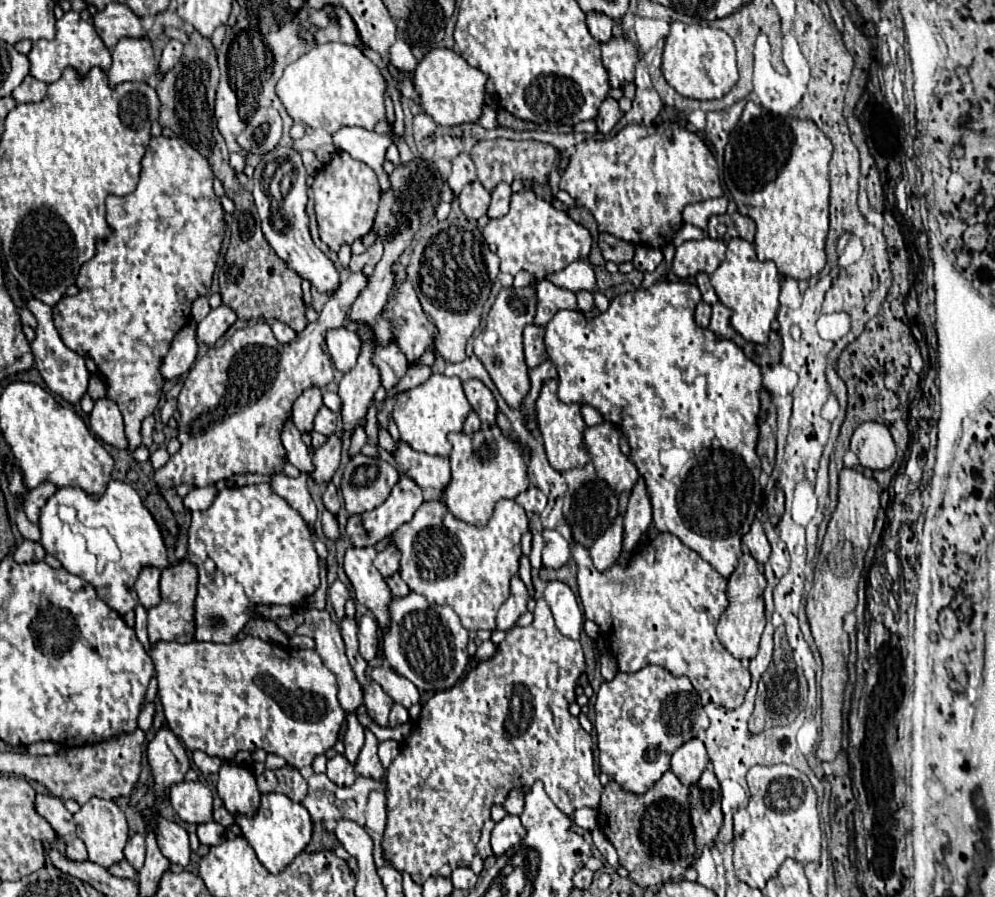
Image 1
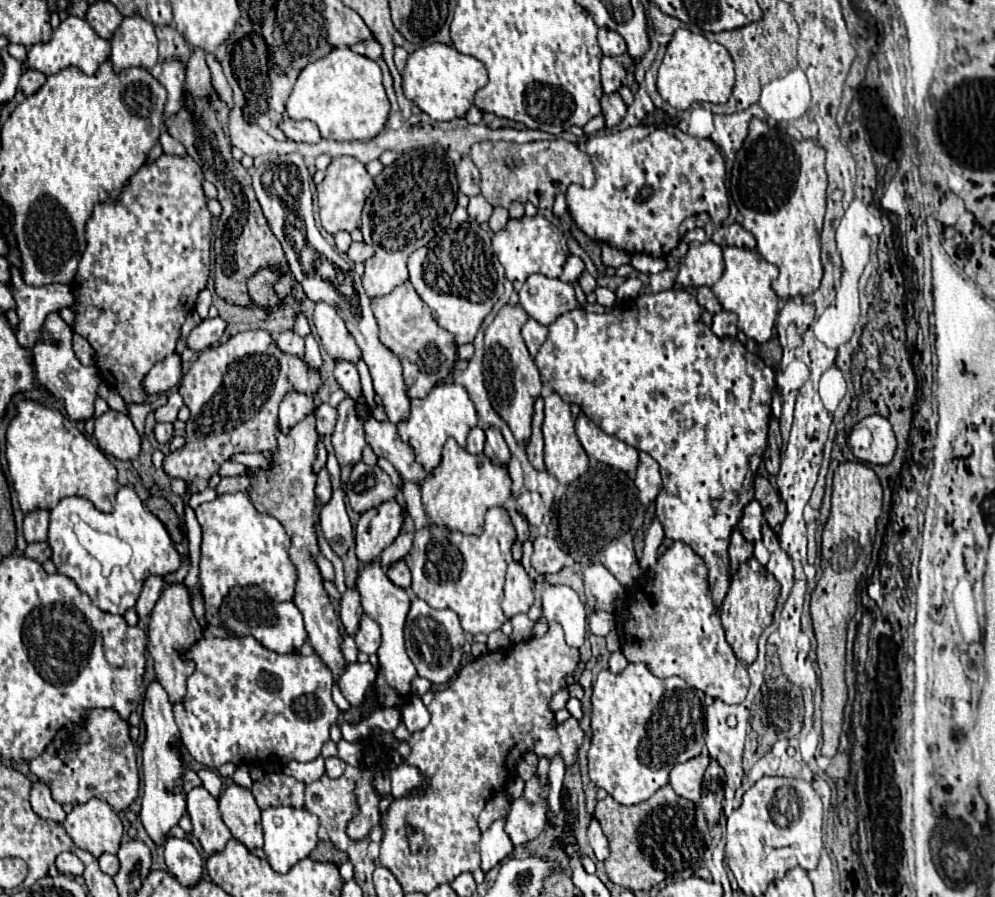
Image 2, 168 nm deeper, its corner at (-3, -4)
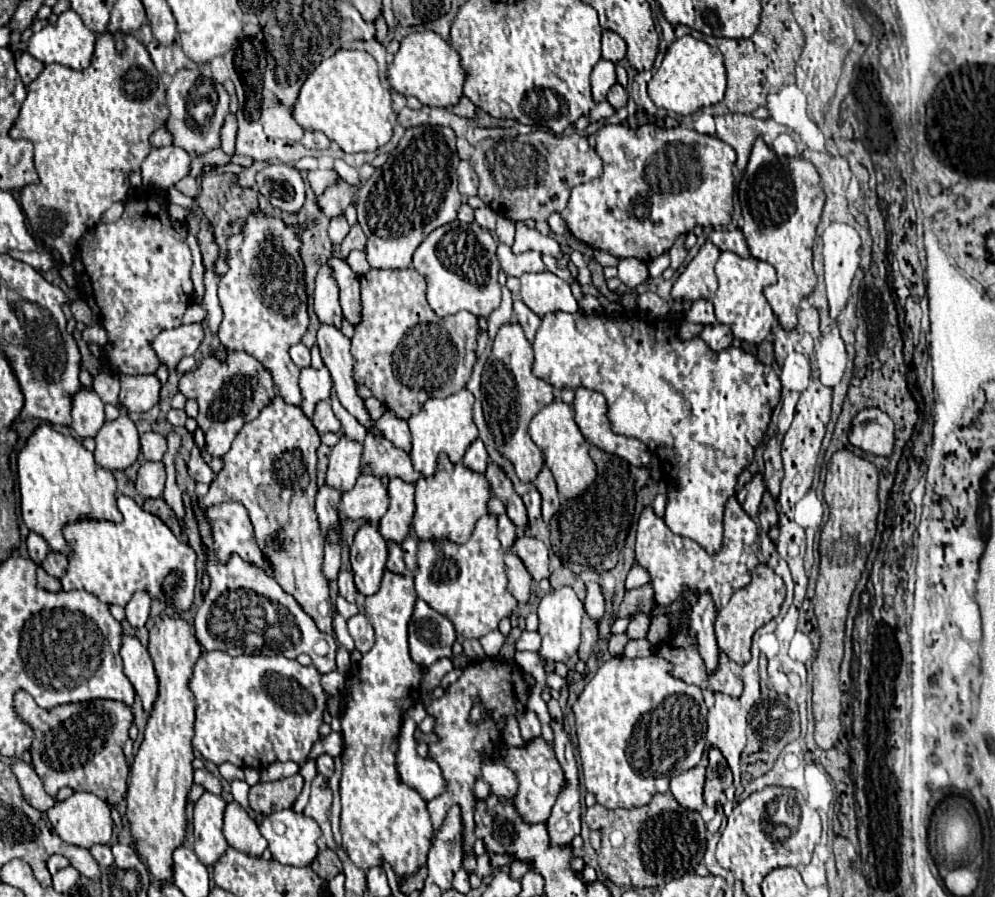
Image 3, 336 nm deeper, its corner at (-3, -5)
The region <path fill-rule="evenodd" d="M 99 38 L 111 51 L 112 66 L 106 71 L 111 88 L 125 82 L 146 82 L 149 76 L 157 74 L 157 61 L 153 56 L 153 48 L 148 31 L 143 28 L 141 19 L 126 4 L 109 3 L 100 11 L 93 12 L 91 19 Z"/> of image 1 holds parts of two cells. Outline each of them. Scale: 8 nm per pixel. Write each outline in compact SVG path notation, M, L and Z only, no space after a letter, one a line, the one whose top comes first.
M109 3L105 9L93 12L91 21L109 51L117 46L120 39L148 37L141 19L126 4Z
M123 38L111 51L112 66L106 71L108 83L111 88L125 82L146 82L149 76L157 74L157 61L153 56L152 43L145 38Z

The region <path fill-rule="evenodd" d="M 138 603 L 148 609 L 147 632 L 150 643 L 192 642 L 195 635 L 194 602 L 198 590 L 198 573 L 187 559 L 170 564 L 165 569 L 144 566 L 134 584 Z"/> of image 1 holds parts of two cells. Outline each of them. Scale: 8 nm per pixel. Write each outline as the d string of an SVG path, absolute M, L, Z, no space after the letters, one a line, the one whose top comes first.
M187 559L170 564L161 570L160 601L148 609L147 632L150 643L192 642L195 635L194 602L198 590L198 573Z
M144 566L139 572L134 589L137 593L138 603L145 609L157 606L160 601L161 570L153 566Z

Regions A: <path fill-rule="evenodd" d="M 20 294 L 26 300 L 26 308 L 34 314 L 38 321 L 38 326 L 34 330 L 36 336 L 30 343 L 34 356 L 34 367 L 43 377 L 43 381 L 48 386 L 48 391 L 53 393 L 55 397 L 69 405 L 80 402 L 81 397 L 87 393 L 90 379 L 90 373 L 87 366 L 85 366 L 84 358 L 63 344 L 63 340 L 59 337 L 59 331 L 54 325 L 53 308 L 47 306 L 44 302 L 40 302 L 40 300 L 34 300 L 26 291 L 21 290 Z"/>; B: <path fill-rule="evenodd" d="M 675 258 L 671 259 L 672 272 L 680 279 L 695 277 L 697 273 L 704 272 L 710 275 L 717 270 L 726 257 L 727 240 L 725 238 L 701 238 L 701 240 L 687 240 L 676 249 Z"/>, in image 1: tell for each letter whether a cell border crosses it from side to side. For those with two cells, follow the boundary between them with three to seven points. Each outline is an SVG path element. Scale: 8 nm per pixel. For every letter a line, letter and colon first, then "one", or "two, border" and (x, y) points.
A: one
B: one

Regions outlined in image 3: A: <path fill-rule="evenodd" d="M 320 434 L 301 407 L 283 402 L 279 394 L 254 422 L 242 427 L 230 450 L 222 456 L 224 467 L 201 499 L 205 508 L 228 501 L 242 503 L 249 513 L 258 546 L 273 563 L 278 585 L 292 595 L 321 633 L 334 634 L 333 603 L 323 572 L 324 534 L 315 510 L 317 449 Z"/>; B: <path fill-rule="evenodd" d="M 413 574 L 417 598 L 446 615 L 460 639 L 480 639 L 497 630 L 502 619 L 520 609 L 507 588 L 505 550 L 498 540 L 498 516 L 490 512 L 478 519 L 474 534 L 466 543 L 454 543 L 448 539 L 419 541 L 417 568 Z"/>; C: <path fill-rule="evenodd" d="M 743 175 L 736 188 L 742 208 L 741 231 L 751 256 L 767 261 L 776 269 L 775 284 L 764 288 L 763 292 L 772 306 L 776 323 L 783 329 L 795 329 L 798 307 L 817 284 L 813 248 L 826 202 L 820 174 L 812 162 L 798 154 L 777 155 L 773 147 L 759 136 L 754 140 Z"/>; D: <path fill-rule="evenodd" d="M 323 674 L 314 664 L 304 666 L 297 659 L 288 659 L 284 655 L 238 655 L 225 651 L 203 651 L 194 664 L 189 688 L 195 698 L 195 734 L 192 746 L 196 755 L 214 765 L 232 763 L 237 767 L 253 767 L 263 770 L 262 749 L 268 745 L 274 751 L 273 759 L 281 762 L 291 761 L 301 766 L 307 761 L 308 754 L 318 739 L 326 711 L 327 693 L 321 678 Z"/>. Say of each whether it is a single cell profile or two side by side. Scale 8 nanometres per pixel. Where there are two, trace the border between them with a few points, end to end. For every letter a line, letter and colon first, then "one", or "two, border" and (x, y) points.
A: one
B: one
C: one
D: one

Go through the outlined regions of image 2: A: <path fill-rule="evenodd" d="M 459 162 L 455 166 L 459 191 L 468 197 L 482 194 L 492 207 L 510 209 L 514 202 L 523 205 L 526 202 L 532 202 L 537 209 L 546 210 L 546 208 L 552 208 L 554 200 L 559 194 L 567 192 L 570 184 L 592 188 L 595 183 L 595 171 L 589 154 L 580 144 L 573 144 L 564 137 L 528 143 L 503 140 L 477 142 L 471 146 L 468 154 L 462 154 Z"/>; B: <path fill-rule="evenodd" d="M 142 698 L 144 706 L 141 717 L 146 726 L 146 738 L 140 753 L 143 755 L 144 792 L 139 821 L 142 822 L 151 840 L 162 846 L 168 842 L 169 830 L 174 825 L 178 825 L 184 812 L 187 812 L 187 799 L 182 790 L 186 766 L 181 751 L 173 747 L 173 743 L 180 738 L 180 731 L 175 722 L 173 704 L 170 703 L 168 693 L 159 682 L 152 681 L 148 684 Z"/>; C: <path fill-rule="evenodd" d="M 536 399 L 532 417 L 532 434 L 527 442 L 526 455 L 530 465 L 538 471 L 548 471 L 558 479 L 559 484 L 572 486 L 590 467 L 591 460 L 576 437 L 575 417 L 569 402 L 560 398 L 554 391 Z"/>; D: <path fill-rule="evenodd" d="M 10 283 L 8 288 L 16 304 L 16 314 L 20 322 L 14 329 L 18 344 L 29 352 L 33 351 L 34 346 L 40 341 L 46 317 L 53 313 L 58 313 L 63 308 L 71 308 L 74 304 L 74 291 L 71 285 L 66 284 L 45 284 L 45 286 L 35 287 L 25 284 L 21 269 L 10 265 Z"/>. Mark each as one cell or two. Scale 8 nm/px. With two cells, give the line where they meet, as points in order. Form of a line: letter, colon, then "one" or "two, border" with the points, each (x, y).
A: two, border (468, 154), (479, 173), (480, 193)
B: one
C: two, border (543, 396), (541, 434), (543, 437), (542, 457), (546, 470)
D: one

